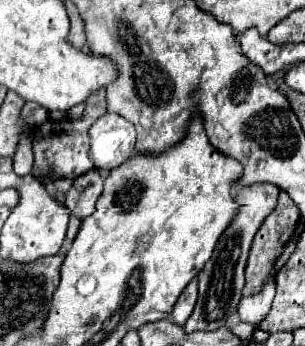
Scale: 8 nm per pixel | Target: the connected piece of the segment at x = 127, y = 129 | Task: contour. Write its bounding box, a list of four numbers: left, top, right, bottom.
[88,114,136,170]

